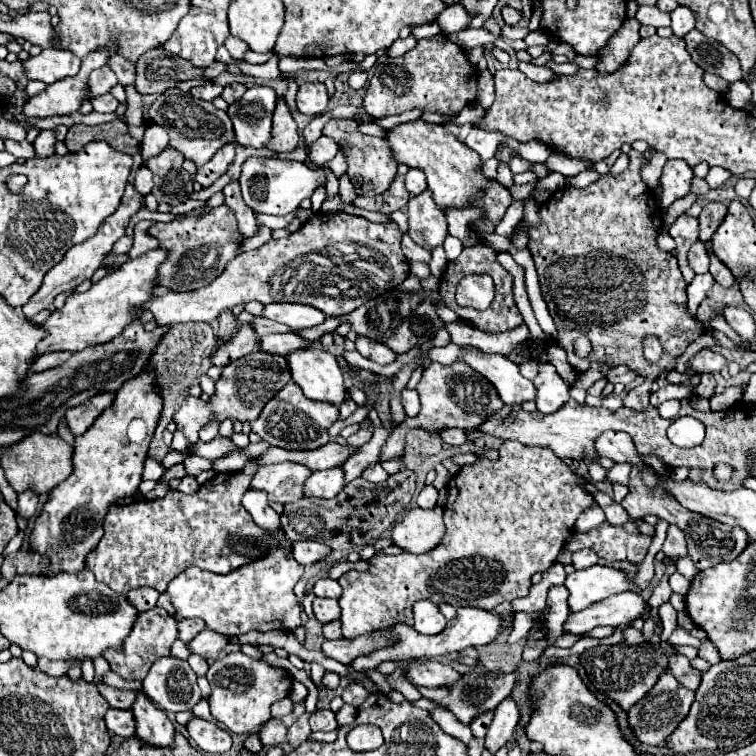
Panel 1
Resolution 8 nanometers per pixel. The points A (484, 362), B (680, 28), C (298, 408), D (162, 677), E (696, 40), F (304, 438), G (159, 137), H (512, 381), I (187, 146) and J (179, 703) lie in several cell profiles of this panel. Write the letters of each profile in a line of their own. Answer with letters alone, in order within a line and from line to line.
A H
B
C F
D J
E
G
I

